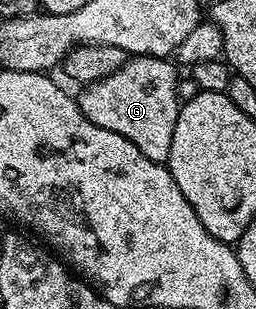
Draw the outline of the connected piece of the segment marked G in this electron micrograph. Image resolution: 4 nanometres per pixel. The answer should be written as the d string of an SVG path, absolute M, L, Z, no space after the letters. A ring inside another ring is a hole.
M134 56L132 59L126 60L125 65L119 67L119 71L98 81L90 81L82 88L85 90L82 91L81 97L79 96L81 110L91 123L95 123L107 131L115 131L115 135L123 135L123 139L135 143L135 147L139 147L139 151L143 151L143 155L147 155L147 159L162 163L168 162L171 155L171 135L175 135L179 108L177 72L179 72L178 66L172 60L164 57Z

